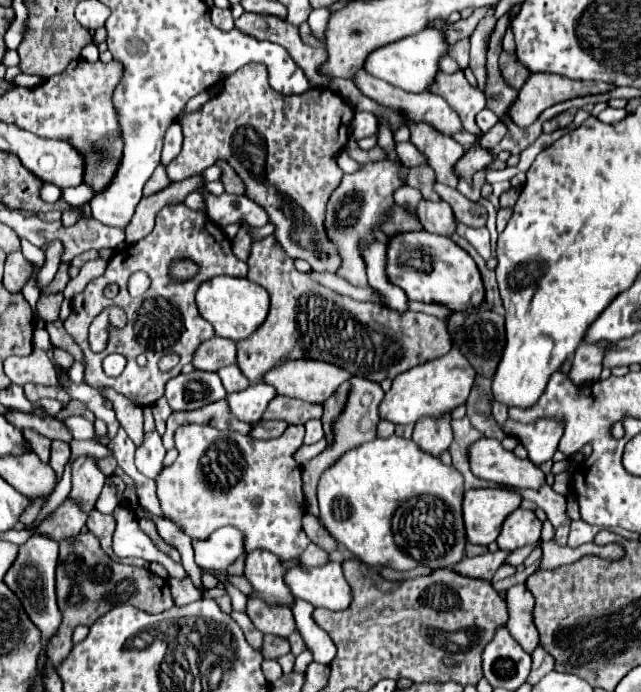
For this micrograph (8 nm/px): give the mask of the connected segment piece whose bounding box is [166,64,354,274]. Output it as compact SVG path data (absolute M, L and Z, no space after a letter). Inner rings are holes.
M248 64L226 78L224 90L198 110L176 116L174 122L182 126L184 144L182 152L168 164L166 172L170 180L184 180L188 178L188 156L216 156L218 160L226 160L244 180L246 196L260 204L268 212L270 222L276 224L274 236L280 240L280 246L288 252L288 256L306 260L316 272L332 274L342 266L342 258L338 254L338 246L326 236L324 212L330 194L338 188L344 176L336 164L336 156L348 142L352 116L354 110L332 90L314 88L300 96L282 96L268 84L268 70L264 64ZM304 232L306 236L312 234L310 242L304 242Z

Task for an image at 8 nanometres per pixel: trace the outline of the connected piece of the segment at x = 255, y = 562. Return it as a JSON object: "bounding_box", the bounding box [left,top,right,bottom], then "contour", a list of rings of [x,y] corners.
{"bounding_box":[244,550,294,606],"contour":[[[254,550],[246,554],[246,572],[244,576],[250,580],[254,586],[256,598],[264,598],[264,602],[278,602],[292,606],[294,598],[288,592],[288,586],[284,584],[284,566],[272,552],[264,550]]]}

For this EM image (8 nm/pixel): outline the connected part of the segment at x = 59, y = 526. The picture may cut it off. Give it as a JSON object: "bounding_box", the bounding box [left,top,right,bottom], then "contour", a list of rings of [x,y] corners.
{"bounding_box":[36,500,86,542],"contour":[[[64,500],[64,504],[56,508],[54,514],[48,520],[44,520],[44,524],[36,530],[60,542],[64,538],[74,538],[84,524],[86,524],[86,514],[80,512],[80,508],[76,508],[72,500]]]}

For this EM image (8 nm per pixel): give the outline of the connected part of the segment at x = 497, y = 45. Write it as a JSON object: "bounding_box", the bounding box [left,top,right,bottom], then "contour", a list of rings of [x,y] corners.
{"bounding_box":[486,14,518,116],"contour":[[[504,14],[502,18],[498,18],[496,24],[496,32],[492,34],[490,46],[488,46],[488,62],[486,62],[486,108],[492,110],[496,116],[504,116],[508,112],[508,108],[512,106],[512,100],[516,100],[518,90],[514,90],[512,86],[506,84],[506,80],[500,74],[500,66],[498,66],[498,56],[502,52],[502,38],[506,32],[506,24],[508,24],[508,14]]]}

